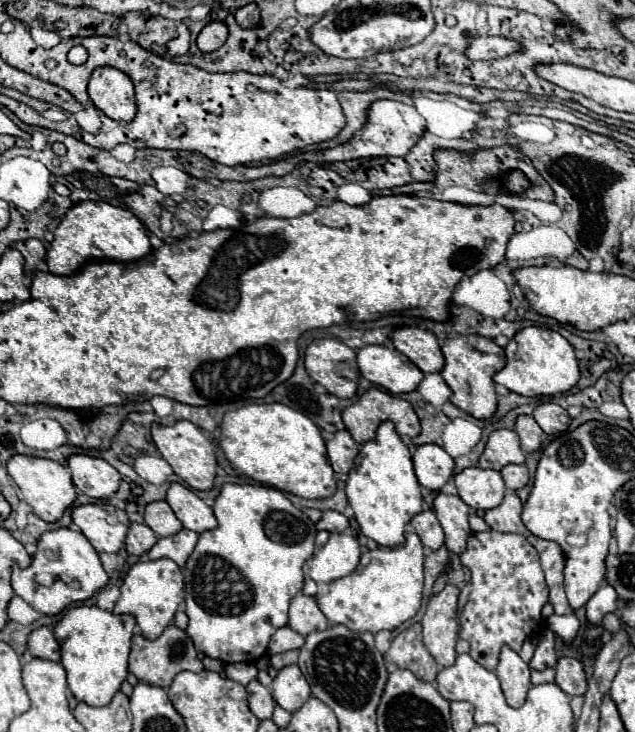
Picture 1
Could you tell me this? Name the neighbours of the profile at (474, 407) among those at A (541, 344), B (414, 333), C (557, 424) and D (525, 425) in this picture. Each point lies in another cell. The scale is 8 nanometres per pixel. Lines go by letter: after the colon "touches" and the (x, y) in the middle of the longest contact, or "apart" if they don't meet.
A: touches (501, 367)
B: touches (442, 355)
C: apart
D: apart

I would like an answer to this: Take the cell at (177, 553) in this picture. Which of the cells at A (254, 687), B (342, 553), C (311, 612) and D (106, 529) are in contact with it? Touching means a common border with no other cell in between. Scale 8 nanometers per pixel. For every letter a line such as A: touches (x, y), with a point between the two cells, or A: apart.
A: apart
B: apart
C: apart
D: apart

